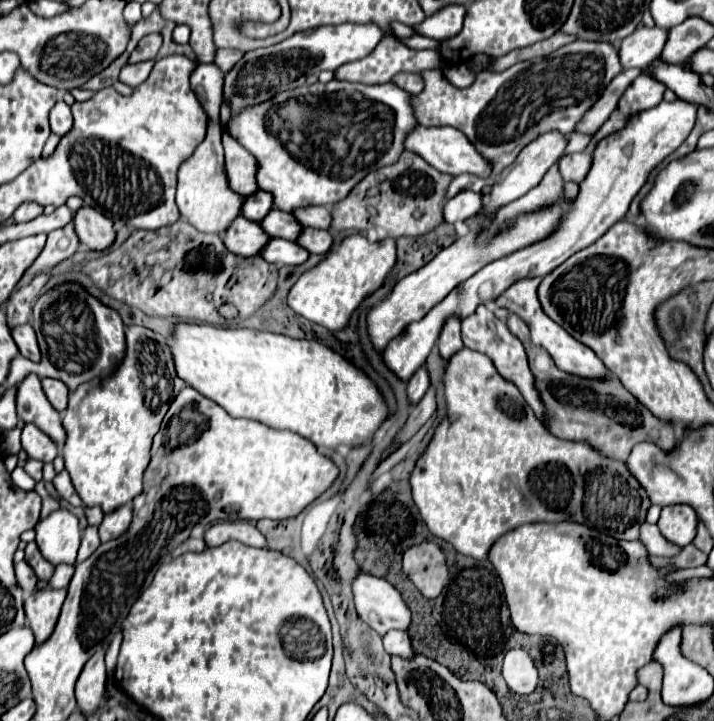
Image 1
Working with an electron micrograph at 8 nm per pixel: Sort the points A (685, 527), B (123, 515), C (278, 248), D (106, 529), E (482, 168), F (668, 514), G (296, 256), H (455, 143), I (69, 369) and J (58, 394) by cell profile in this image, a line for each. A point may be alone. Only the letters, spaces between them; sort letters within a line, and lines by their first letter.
A F
B D
C G
E H
I
J

